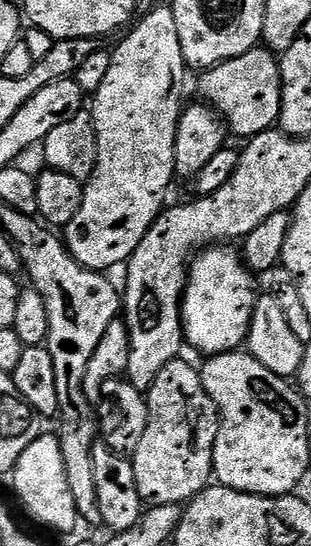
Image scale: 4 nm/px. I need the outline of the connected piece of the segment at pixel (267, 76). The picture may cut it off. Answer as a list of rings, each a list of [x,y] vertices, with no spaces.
[[[257,45],[230,61],[209,67],[200,79],[199,98],[218,109],[227,130],[236,135],[251,137],[277,126],[280,117],[280,61],[273,52]]]

